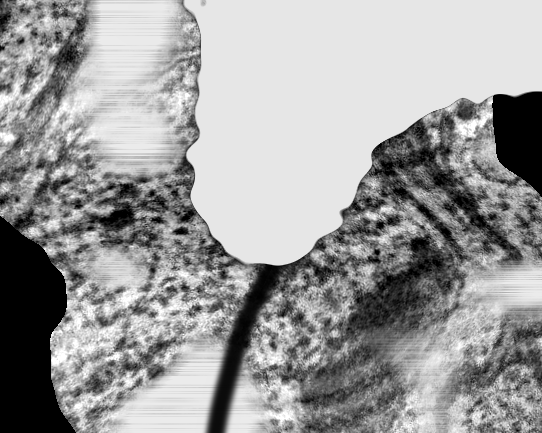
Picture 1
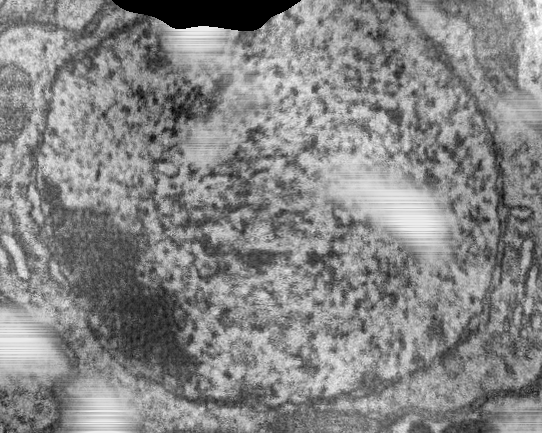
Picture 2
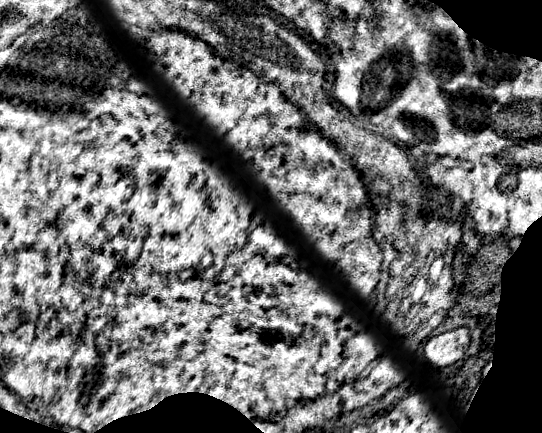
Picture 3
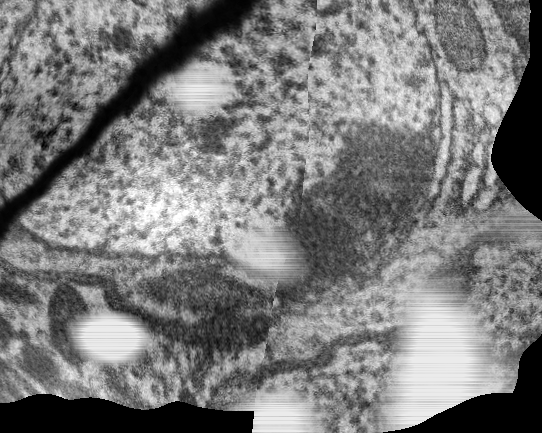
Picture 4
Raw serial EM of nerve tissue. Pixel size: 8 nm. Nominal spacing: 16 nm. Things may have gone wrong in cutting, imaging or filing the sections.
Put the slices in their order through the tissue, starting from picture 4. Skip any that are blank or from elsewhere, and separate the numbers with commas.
4, 3, 1, 2

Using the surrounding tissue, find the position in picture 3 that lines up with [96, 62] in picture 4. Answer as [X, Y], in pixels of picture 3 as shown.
[308, 322]

